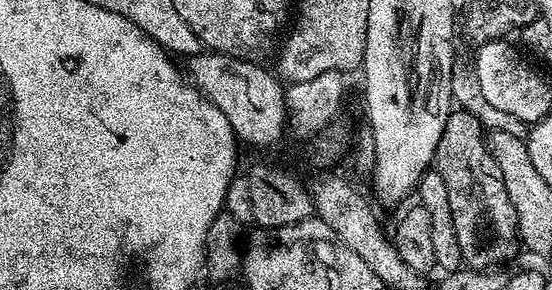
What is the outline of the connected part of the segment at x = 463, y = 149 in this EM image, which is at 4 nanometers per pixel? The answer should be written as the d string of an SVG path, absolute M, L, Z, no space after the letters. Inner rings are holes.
M451 111L440 146L436 146L434 151L433 167L448 186L448 206L452 206L452 226L456 226L456 242L460 242L463 265L470 270L494 270L502 266L498 264L504 263L513 254L514 247L519 247L518 219L516 210L512 210L508 190L504 190L504 182L500 179L500 166L496 166L492 154L486 149L482 123L467 112Z

